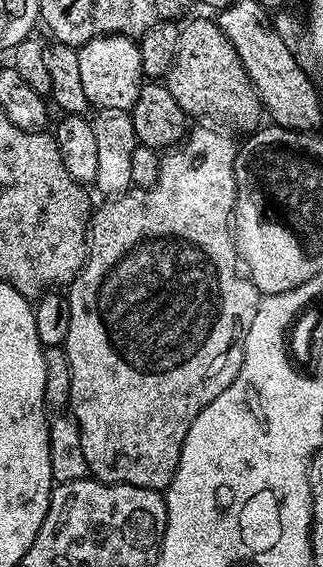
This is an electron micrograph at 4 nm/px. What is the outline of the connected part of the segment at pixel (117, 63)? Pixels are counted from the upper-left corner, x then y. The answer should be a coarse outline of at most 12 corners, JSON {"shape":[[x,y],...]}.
{"shape":[[130,37],[76,49],[97,110],[131,111],[145,80]]}

